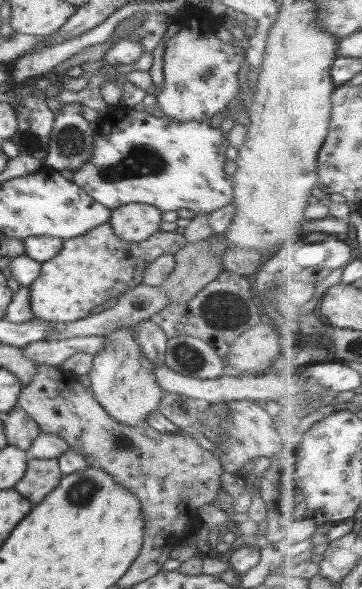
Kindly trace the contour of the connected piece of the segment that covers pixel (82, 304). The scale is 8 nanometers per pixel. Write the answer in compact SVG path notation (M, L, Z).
M109 223L96 226L87 234L80 237L64 239L61 251L41 266L39 277L30 285L29 304L35 318L47 323L65 324L79 321L92 314L95 306L103 305L103 302L111 298L120 298L123 294L142 284L143 274L147 266L163 254L175 255L186 245L186 238L176 231L157 231L147 240L141 242L129 242L119 238Z

